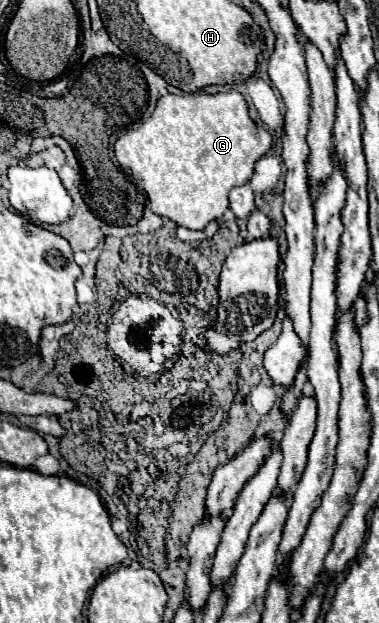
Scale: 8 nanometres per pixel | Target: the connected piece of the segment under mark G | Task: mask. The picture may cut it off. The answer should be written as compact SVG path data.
M218 92L218 94L166 94L158 100L152 116L140 126L128 129L114 144L114 156L136 188L144 190L150 208L158 216L174 220L178 226L190 230L202 230L208 222L222 218L228 210L228 192L234 186L246 184L254 174L254 164L272 146L272 136L266 128L254 124L248 116L246 100L240 92Z

